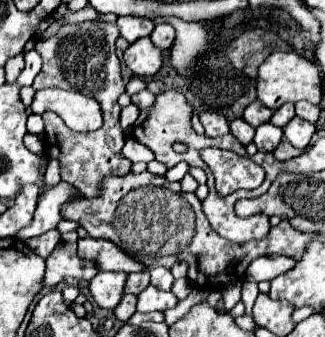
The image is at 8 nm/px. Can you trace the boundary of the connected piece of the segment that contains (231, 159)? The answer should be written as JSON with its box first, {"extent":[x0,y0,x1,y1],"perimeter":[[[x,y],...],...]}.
{"extent":[201,148,263,196],"perimeter":[[[205,148],[201,150],[201,160],[211,168],[219,196],[229,196],[239,188],[257,188],[263,182],[263,168],[251,158]]]}

